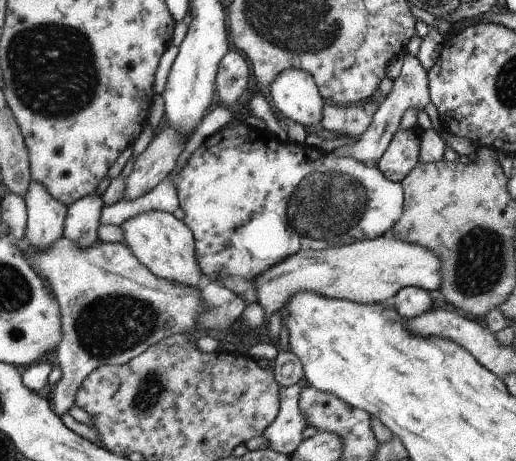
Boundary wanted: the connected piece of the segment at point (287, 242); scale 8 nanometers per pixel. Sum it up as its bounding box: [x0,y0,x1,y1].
[172,120,404,304]

